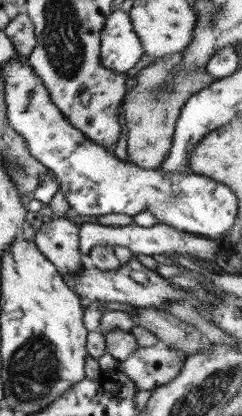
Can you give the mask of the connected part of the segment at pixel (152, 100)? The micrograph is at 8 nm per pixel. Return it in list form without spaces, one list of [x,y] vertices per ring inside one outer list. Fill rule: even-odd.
[[[181,53],[151,59],[149,66],[140,69],[136,74],[135,84],[126,92],[121,108],[125,119],[128,161],[141,169],[157,170],[171,147],[174,126],[181,107],[193,94],[207,88],[215,79],[203,67],[197,67],[195,73],[179,73],[176,78],[172,78],[173,68],[183,70]],[[171,80],[172,86],[166,88],[166,92],[158,92]]]

